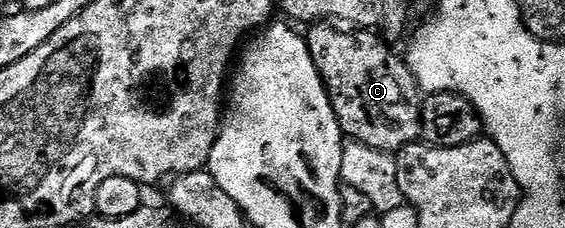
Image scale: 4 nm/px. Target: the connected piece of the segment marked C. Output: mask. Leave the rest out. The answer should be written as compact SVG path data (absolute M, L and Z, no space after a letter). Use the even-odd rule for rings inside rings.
M325 20L307 27L306 41L345 136L353 142L389 152L411 146L421 137L420 85L407 61L401 55L399 58L379 33L368 28L353 32Z

